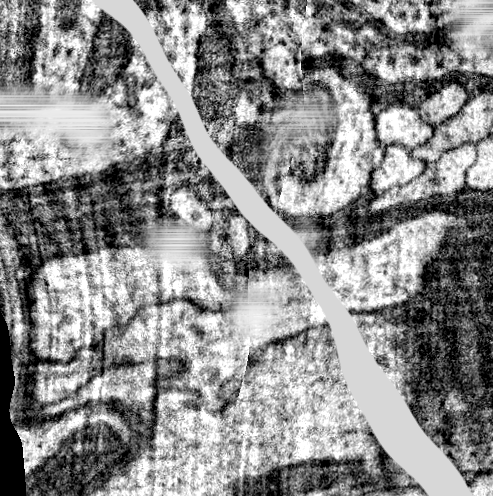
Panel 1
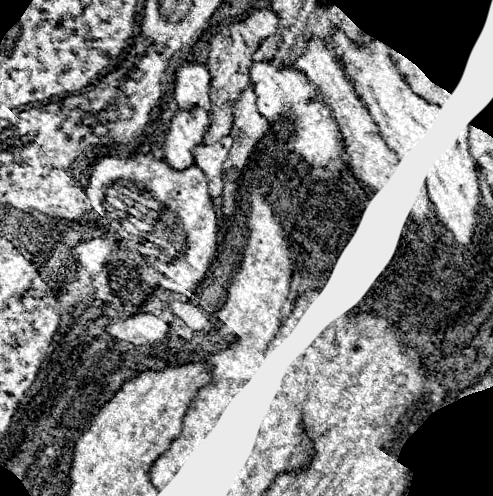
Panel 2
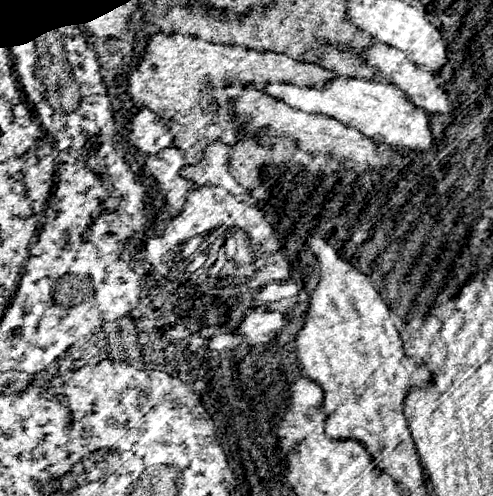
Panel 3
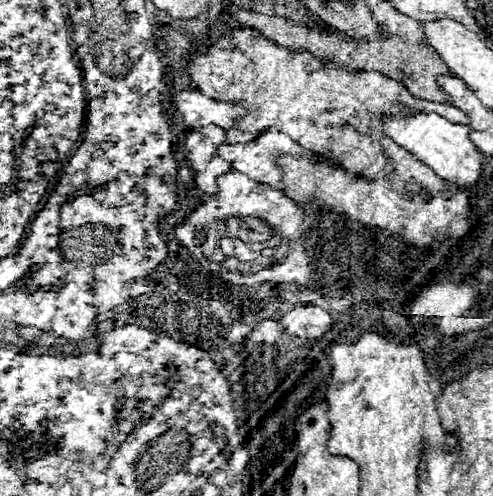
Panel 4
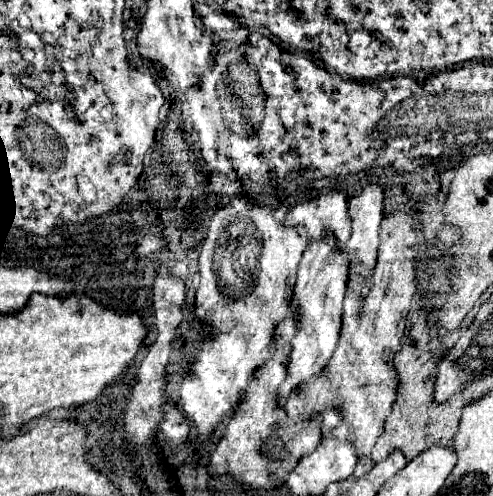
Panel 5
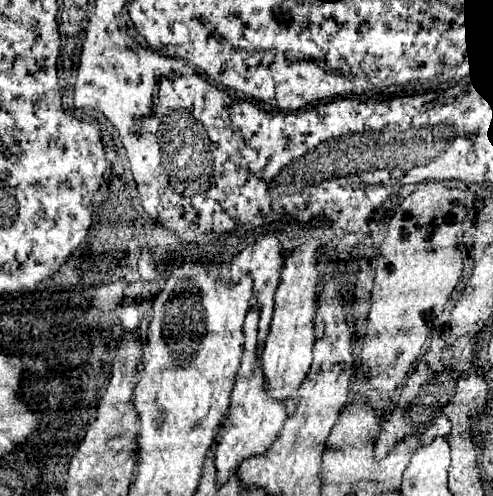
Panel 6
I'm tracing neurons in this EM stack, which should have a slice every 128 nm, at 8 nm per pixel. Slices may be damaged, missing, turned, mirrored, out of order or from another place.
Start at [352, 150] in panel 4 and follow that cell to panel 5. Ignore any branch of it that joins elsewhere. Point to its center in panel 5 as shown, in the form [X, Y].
[361, 381]

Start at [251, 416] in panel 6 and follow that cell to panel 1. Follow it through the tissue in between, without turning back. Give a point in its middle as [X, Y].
[399, 168]

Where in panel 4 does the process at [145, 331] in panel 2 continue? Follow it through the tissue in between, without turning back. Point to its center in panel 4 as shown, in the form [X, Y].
[306, 321]

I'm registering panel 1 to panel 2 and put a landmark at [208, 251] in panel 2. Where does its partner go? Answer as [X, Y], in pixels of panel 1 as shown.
[317, 224]

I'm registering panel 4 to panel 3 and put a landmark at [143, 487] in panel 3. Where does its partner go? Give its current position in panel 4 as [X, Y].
[139, 458]

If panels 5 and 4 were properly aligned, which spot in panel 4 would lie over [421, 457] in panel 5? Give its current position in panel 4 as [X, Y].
[465, 64]

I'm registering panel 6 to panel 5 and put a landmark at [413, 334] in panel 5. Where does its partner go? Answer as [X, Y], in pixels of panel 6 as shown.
[366, 361]

